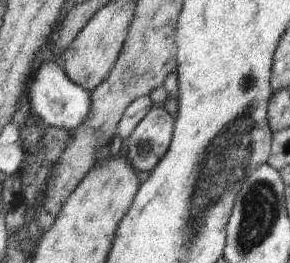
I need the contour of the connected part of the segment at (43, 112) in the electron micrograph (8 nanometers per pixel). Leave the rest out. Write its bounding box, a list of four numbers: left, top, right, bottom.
[29,62,90,132]

